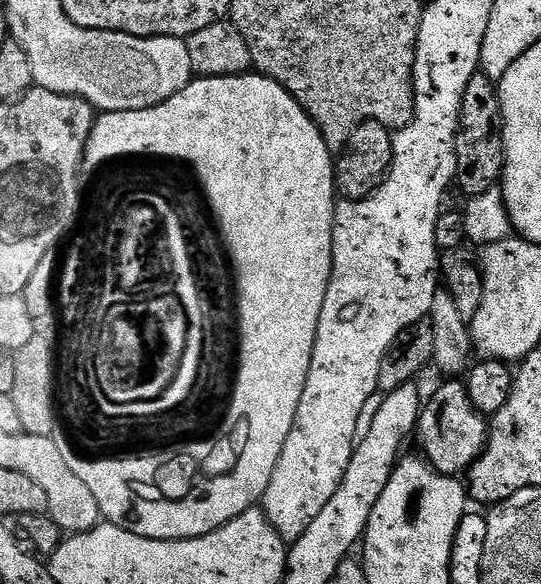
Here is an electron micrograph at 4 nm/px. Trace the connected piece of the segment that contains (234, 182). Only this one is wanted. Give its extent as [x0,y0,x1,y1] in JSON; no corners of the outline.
[74,71,338,541]

